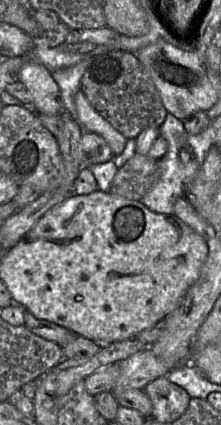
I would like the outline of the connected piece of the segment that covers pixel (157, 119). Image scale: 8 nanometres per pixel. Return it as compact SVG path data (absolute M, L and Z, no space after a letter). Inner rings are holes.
M111 50L91 57L80 88L94 109L127 139L150 127L160 128L168 111L145 67L135 53Z

